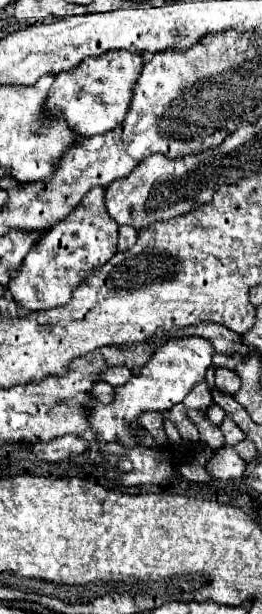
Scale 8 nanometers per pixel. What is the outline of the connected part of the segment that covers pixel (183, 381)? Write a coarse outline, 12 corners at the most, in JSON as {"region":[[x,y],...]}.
{"region":[[173,338],[115,402],[93,400],[101,442],[137,444],[137,416],[167,410],[205,380],[215,348]]}

